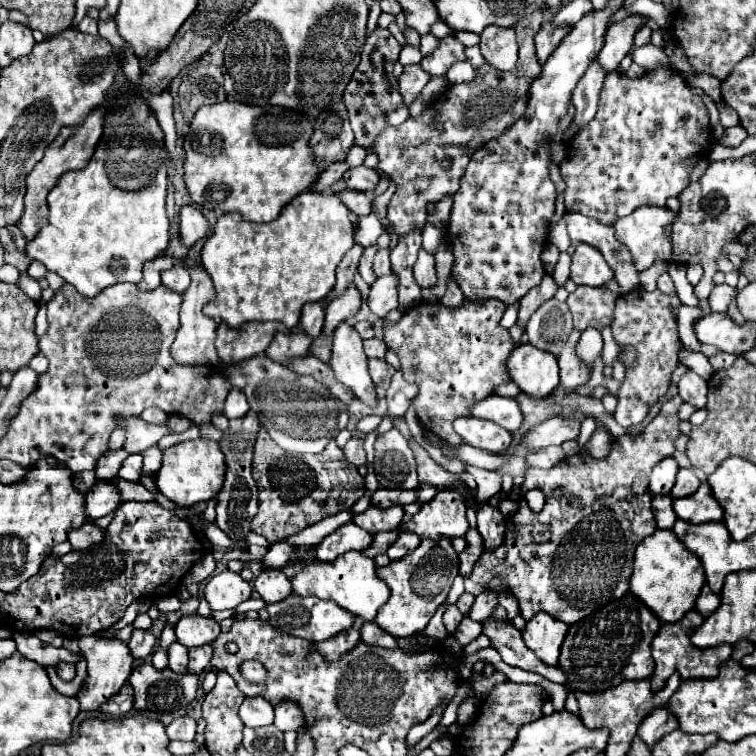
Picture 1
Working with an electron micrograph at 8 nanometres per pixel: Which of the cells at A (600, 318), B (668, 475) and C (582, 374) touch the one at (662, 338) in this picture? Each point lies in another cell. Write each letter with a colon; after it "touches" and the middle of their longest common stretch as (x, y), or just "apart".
A: touches (613, 311)
B: apart
C: apart

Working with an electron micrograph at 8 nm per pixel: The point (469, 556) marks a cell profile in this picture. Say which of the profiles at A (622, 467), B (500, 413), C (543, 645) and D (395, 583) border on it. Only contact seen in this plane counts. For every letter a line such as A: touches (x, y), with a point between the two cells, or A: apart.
A: touches (475, 563)
B: apart
C: apart
D: touches (458, 563)

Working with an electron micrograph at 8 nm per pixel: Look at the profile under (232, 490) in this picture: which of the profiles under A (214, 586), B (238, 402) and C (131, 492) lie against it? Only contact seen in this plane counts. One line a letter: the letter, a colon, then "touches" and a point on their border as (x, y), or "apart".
A: apart
B: touches (240, 416)
C: apart

